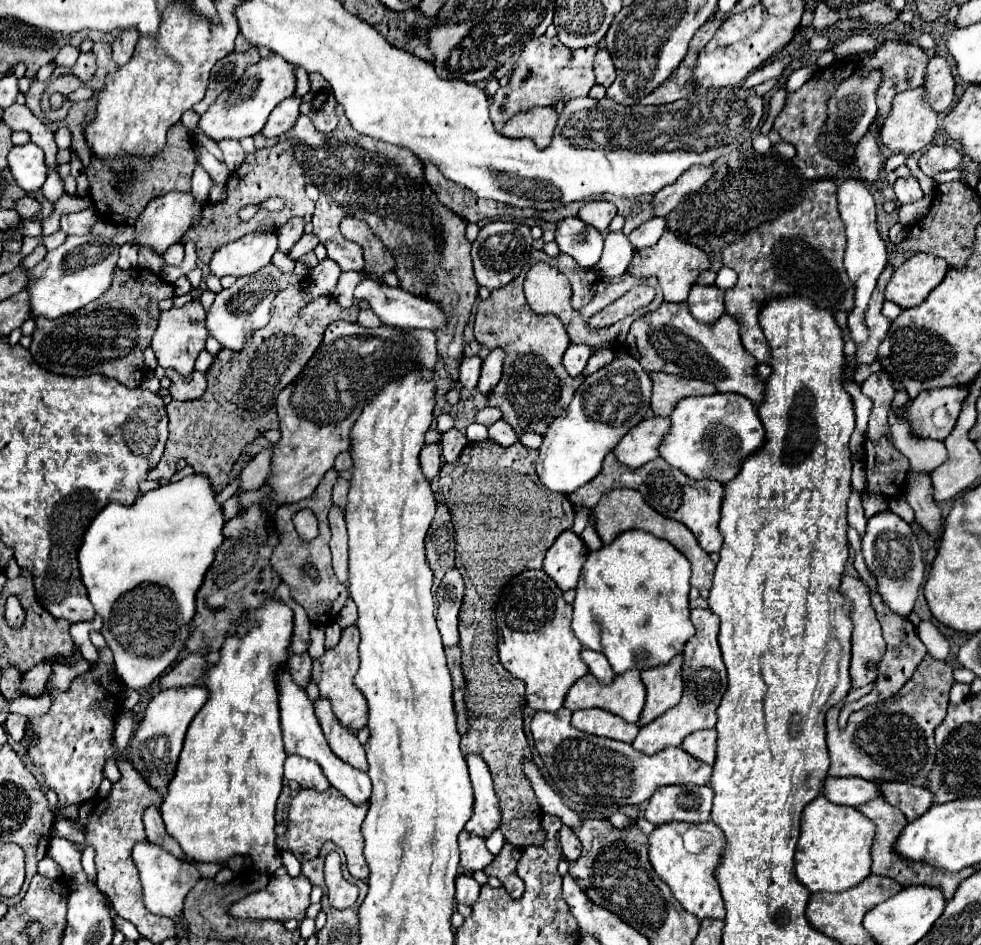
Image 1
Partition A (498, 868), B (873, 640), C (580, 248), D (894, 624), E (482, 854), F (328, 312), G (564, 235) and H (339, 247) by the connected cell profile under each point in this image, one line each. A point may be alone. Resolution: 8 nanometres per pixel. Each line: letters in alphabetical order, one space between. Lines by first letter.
A
B
C G
D
E
F
H

